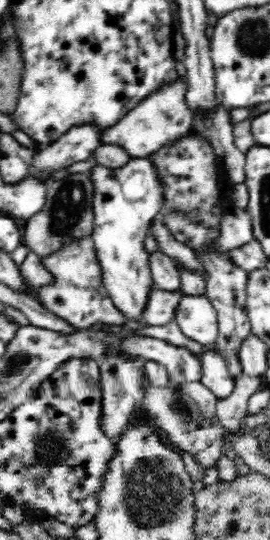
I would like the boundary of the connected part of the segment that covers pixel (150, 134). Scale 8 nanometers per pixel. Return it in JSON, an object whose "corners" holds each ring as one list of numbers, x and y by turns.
{"corners":[[177,75,171,80,165,80,164,83,161,83,159,86,160,87,157,88,155,92,152,92,151,95,149,95,146,99,143,99,139,101,139,103,136,103,135,107,132,107,121,119,119,119,119,121,115,125,108,126,105,129,102,135,102,140,105,144,120,145,121,147,124,147,129,152,129,155,133,158,139,156,149,156,152,153,161,150,163,146,169,146,171,142,179,142,181,141,181,139,195,134,195,131,192,128,194,125,194,113,189,109,189,106,186,104,186,94,188,91,188,86,187,84,185,84,185,81,183,81,183,79,179,78]]}

